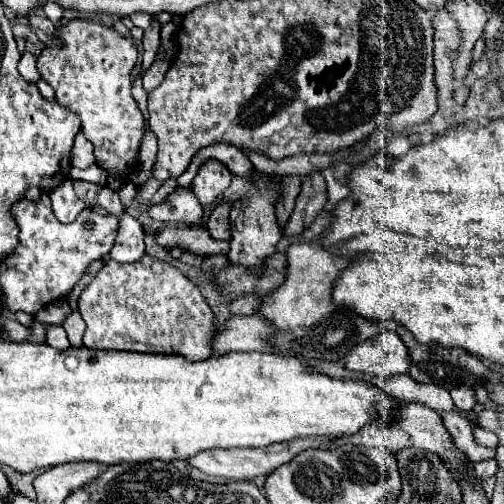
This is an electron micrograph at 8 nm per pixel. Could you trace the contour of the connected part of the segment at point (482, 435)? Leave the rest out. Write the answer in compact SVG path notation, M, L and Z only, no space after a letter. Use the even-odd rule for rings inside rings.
M475 428L475 430L473 430L473 434L475 434L475 440L477 440L477 444L481 444L481 446L487 446L487 448L497 448L497 446L499 446L499 440L497 440L497 436L495 436L493 432L489 432L489 430Z

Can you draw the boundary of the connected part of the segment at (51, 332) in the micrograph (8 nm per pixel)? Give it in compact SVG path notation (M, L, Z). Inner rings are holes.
M47 324L45 330L47 330L47 334L45 334L45 342L47 342L49 346L53 346L53 348L57 348L57 350L67 350L67 348L71 346L69 340L67 340L65 330L63 330L61 326Z

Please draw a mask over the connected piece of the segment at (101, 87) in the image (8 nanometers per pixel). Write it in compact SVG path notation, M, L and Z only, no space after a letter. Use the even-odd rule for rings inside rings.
M95 20L59 24L53 36L61 46L49 46L39 54L41 78L55 90L55 100L79 116L81 132L95 146L97 164L109 174L131 174L145 122L131 94L131 70L137 64L133 40Z

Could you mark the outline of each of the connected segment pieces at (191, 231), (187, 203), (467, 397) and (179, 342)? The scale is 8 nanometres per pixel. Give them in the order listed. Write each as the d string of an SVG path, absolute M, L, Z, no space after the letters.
M185 226L185 228L163 228L155 234L157 242L165 248L179 246L185 252L197 254L197 256L217 256L229 252L229 242L221 242L209 236L209 232L201 226Z
M177 186L165 202L151 206L151 218L163 220L169 224L195 224L203 216L203 206L197 202L189 188Z
M461 386L461 388L453 388L451 390L451 398L457 406L457 410L461 412L467 412L471 410L475 404L477 404L477 398L475 398L475 390L469 388L469 386Z
M145 254L133 264L109 260L81 292L77 306L87 324L87 348L181 354L187 360L213 356L213 338L217 334L213 310L179 268L155 256Z

